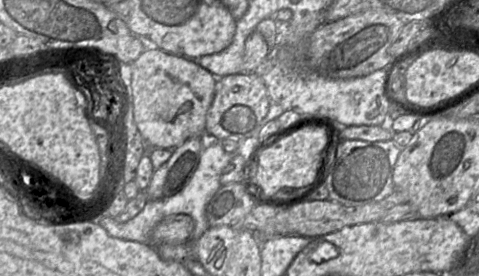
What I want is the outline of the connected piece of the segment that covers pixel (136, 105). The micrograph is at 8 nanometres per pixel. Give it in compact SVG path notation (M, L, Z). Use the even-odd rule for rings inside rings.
M148 46L131 66L134 120L148 149L176 149L189 138L205 134L206 114L213 101L217 82L212 73L197 60L166 52L158 46Z

